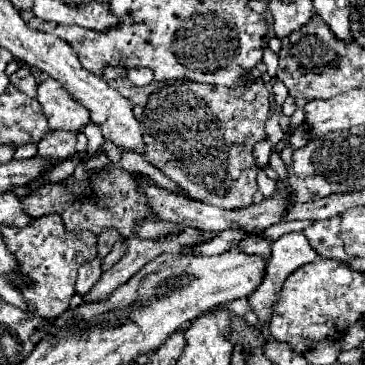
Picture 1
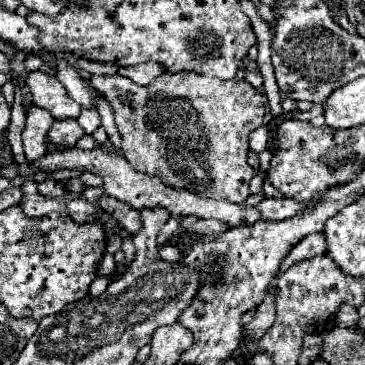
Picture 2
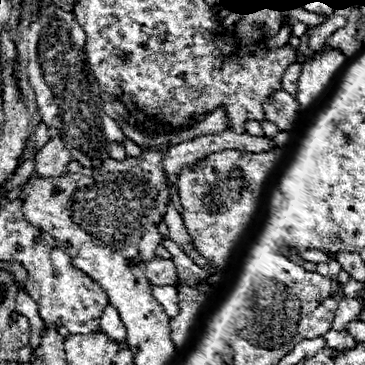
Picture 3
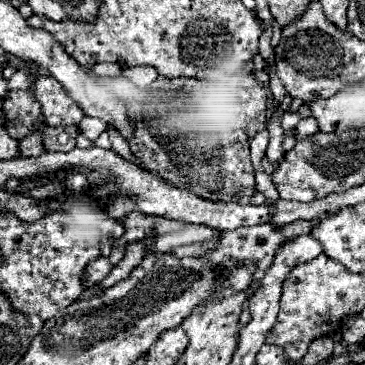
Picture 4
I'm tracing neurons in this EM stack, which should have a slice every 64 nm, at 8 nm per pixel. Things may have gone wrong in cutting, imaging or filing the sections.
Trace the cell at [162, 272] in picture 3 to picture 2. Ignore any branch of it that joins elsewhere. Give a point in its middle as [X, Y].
[271, 209]

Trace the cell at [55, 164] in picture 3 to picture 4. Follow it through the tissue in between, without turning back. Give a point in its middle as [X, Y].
[162, 357]

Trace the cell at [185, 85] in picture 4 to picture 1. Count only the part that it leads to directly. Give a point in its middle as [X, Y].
[202, 137]

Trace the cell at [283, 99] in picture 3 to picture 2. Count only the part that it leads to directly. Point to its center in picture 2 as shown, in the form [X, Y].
[66, 132]

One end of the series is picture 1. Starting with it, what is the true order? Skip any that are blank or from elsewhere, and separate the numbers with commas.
1, 4, 2, 3

